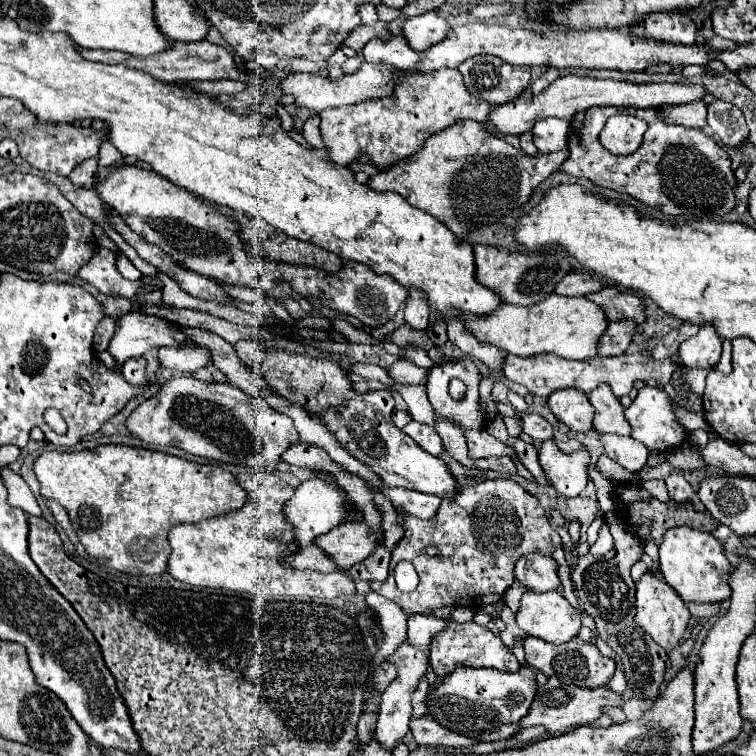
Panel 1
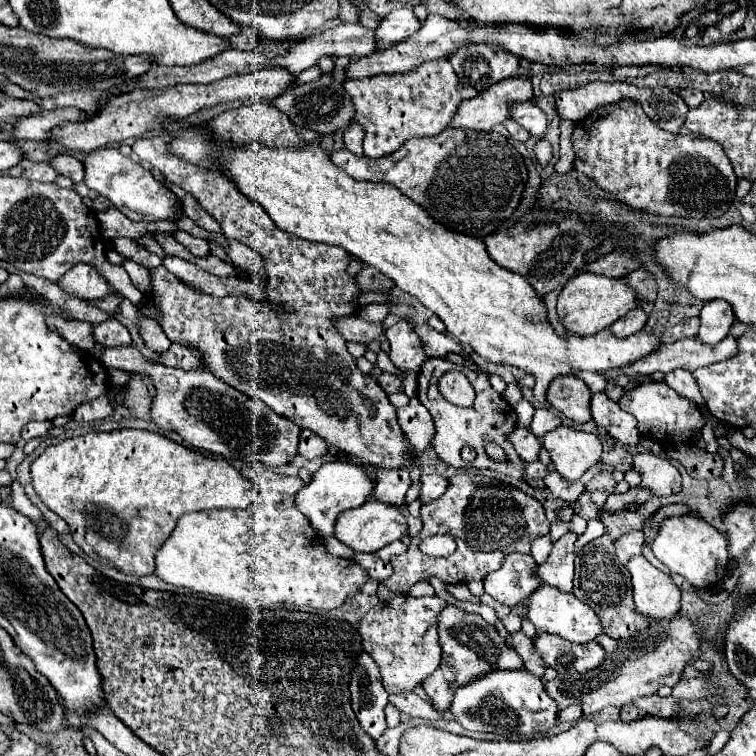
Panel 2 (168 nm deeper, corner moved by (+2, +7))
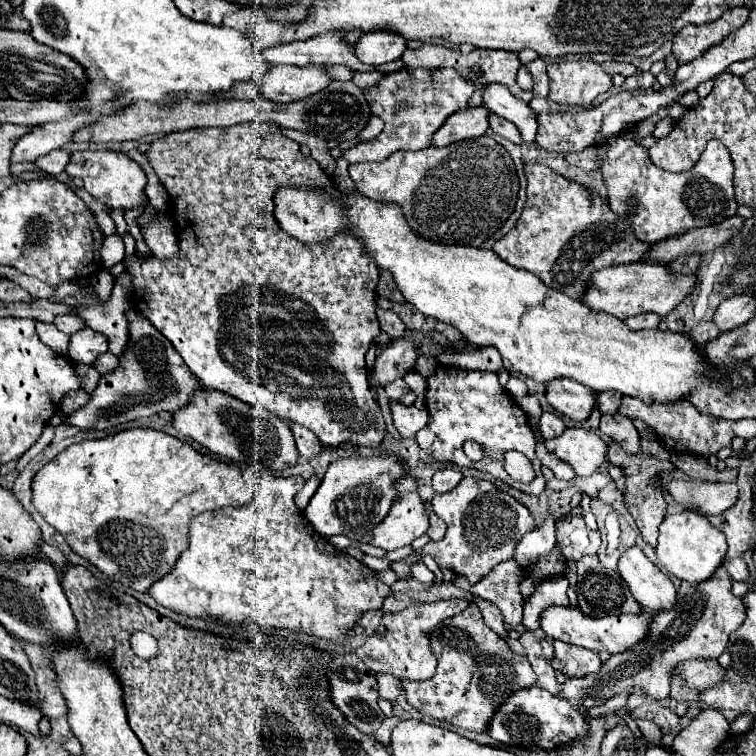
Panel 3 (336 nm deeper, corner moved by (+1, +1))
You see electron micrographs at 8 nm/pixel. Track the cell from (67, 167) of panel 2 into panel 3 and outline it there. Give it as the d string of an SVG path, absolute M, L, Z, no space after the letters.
M56 149L56 151L50 151L46 155L42 155L42 159L36 159L34 163L46 171L46 173L52 173L52 175L58 175L60 171L64 171L66 163L70 161L70 153L64 151L64 149Z

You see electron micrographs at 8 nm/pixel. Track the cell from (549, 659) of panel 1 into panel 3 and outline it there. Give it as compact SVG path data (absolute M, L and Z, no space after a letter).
M554 641L552 667L556 671L566 673L568 677L584 677L596 673L602 667L602 661L598 653L588 651L584 647L572 647L572 655L570 655L570 643Z

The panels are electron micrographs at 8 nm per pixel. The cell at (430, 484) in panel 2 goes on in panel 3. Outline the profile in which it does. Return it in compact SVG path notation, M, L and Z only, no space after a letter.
M440 469L434 473L432 477L432 485L434 485L434 491L436 493L448 493L452 491L460 481L462 481L462 473L458 469Z

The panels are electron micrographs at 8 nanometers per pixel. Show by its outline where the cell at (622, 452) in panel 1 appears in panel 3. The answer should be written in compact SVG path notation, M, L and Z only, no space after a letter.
M672 481L668 485L670 495L682 507L700 511L704 515L722 515L738 499L736 483L690 483Z

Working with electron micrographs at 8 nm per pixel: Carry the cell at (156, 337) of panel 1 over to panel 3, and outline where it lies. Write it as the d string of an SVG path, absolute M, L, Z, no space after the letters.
M88 327L80 329L78 333L74 333L70 337L70 349L68 355L74 361L82 361L82 363L92 363L100 353L108 351L108 339Z

